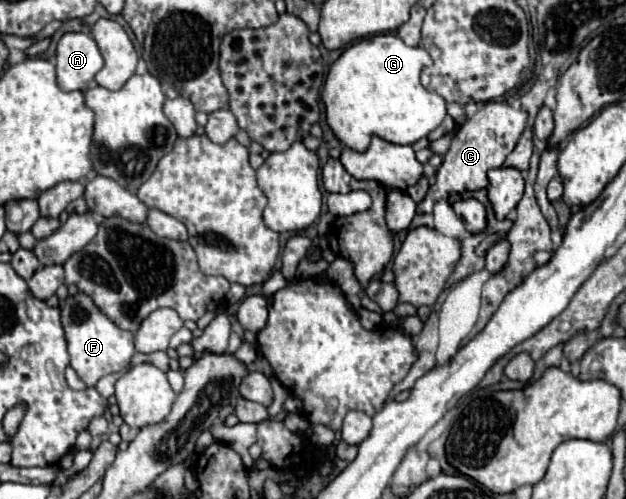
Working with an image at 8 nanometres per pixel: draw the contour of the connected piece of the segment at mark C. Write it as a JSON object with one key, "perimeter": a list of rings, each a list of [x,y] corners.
{"perimeter":[[[488,101],[484,103],[472,119],[468,119],[452,139],[448,153],[442,159],[442,165],[436,175],[436,183],[430,189],[434,201],[448,199],[450,195],[484,189],[488,185],[486,173],[490,169],[502,167],[504,159],[514,151],[524,127],[528,113],[524,109],[514,109],[506,101]]]}

